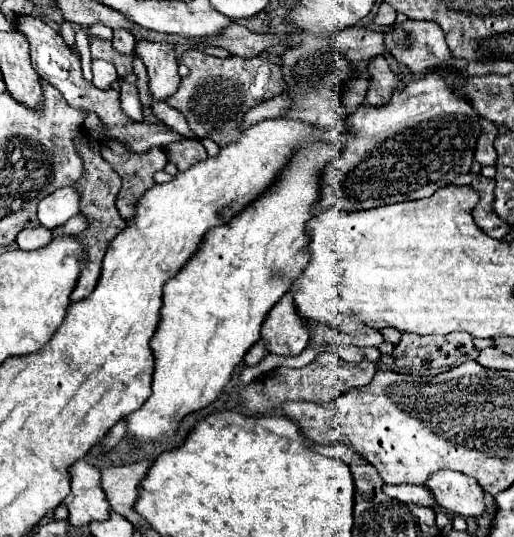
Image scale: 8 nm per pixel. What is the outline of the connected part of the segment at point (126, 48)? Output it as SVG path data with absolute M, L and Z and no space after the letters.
M114 31L114 39L112 39L112 47L122 53L122 55L132 55L134 53L134 35L130 35L128 31Z

